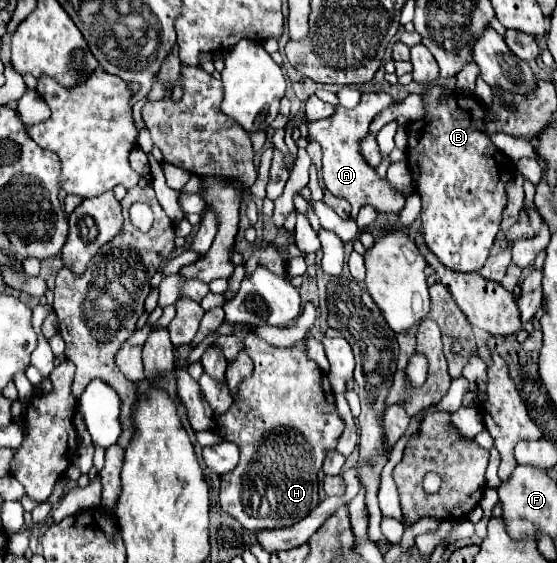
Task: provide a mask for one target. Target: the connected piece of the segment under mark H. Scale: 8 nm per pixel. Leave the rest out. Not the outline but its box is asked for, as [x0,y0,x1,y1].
[216,330,344,534]

